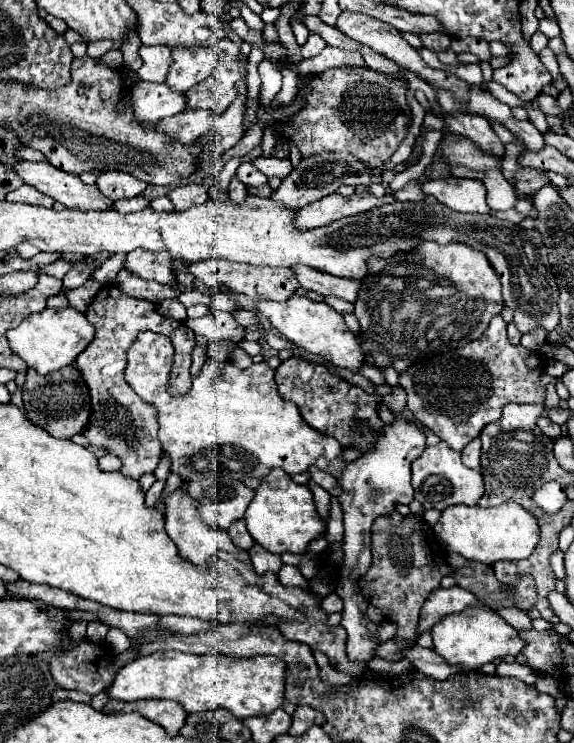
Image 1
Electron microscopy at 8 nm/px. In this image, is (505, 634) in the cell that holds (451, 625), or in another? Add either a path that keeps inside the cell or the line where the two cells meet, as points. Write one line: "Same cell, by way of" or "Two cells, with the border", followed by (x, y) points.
Same cell, by way of (481, 636), (494, 631)

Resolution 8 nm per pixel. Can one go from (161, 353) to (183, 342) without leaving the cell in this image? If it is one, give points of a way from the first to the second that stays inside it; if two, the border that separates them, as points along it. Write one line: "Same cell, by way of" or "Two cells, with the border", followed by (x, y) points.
Two cells, with the border (145, 331), (163, 334), (172, 341), (175, 348), (175, 362), (173, 363), (170, 380)

